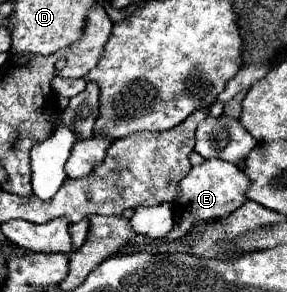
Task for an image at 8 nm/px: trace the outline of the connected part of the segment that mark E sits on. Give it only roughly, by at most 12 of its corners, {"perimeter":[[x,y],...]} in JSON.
{"perimeter":[[205,160],[179,182],[173,242],[241,208],[249,176]]}

